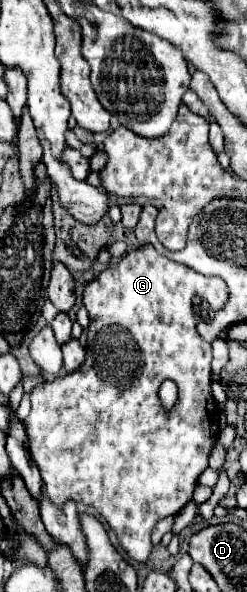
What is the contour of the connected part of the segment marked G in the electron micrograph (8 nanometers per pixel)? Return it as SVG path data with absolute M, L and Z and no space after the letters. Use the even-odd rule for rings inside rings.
M142 245L136 251L130 251L126 257L122 257L120 263L110 265L108 269L104 269L92 283L86 285L84 289L84 307L90 313L90 327L88 327L88 345L86 345L86 361L80 369L76 369L74 373L68 373L64 377L54 379L52 383L42 383L36 385L30 393L30 403L32 403L32 411L24 421L26 427L26 437L30 441L30 455L34 457L36 465L40 467L42 479L44 479L44 489L48 499L58 505L64 507L66 501L76 501L76 503L84 503L94 507L110 525L110 529L116 533L118 543L122 545L122 549L136 561L146 561L150 551L152 551L152 543L150 543L150 533L156 525L156 521L168 517L168 515L176 515L180 513L180 509L192 499L194 487L198 483L200 473L208 467L208 455L210 449L214 447L216 439L218 439L218 431L220 431L220 415L218 415L218 407L212 399L210 393L210 361L212 361L212 347L210 343L206 343L198 331L196 331L196 313L194 313L194 299L200 297L204 301L206 295L206 305L210 305L212 309L220 309L226 303L226 283L218 277L206 277L200 275L198 271L170 261L164 255L158 255L158 251L152 245ZM172 379L178 385L178 401L172 407L170 413L164 411L160 397L158 397L158 389L162 385L162 381Z

